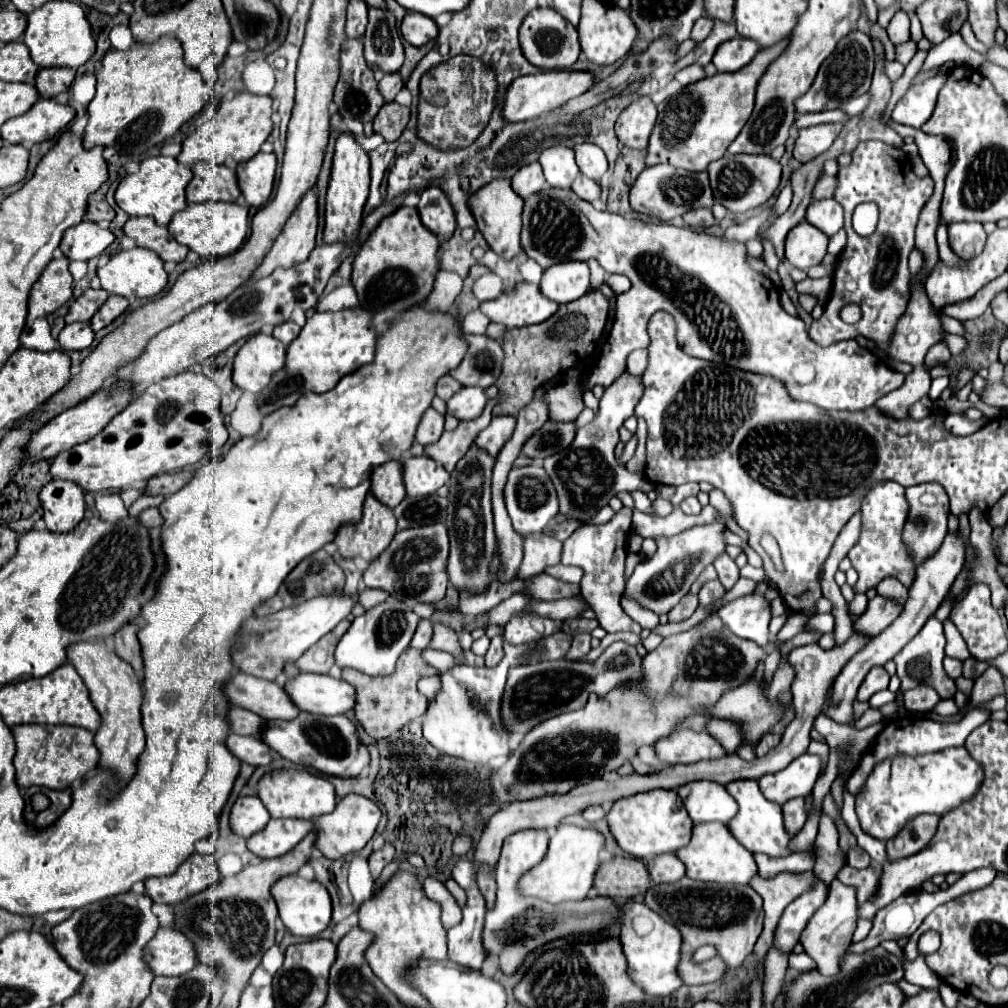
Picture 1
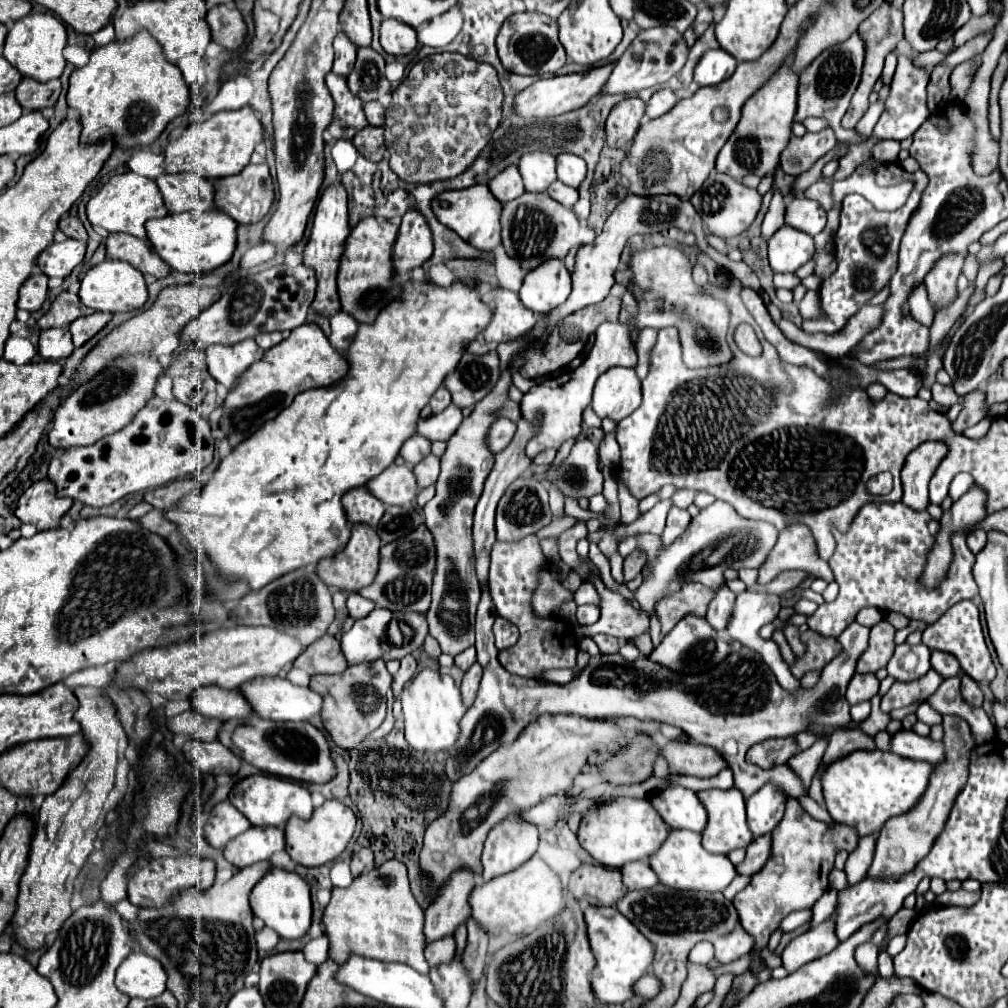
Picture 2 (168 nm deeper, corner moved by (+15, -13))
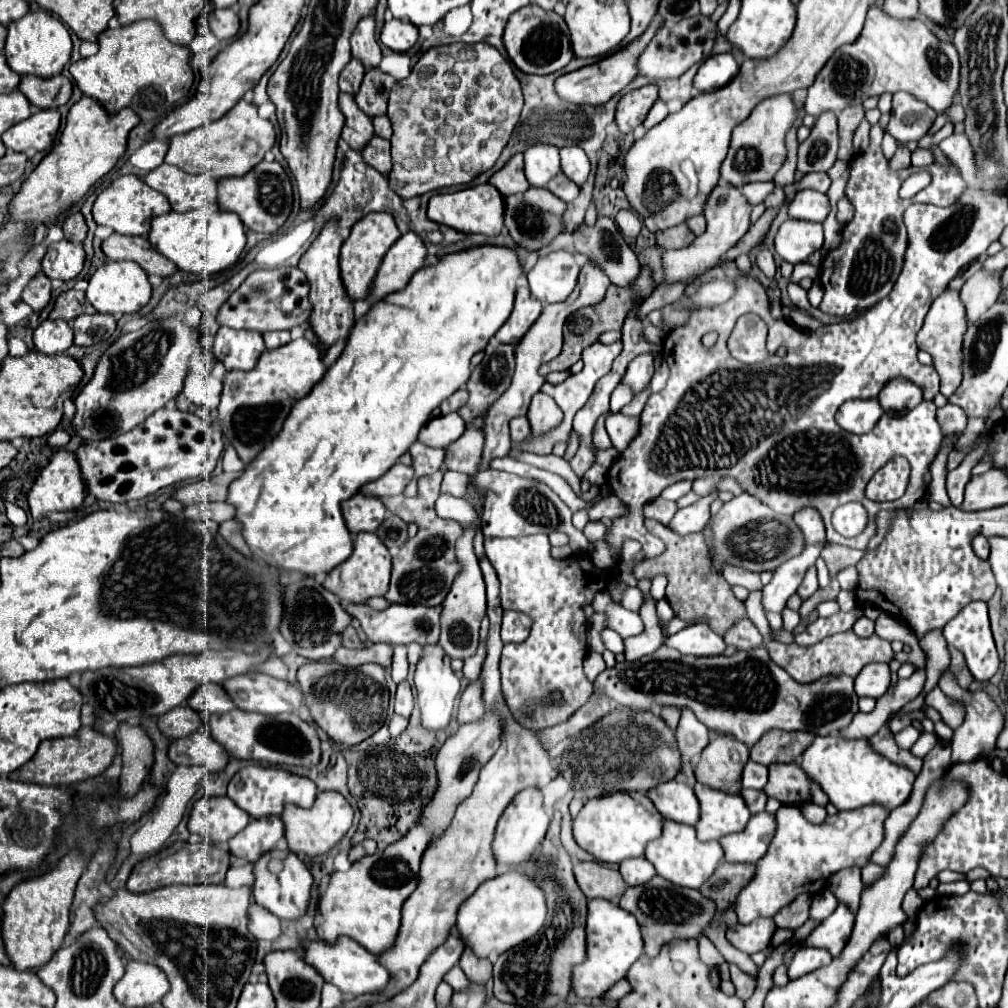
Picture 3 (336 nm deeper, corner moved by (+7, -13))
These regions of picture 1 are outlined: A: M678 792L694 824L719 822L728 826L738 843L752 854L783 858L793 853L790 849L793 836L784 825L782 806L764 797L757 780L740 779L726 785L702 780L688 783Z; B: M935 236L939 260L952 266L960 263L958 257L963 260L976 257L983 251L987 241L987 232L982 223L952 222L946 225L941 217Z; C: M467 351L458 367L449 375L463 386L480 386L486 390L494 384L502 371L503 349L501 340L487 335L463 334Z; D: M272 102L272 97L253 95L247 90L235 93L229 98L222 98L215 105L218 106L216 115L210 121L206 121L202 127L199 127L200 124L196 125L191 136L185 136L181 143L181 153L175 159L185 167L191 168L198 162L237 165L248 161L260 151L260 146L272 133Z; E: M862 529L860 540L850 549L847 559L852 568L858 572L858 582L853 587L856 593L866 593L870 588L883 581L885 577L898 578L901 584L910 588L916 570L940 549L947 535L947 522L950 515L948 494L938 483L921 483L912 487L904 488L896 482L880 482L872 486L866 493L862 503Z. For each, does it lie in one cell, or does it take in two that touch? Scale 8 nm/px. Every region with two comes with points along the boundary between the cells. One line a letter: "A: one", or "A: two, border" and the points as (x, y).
A: two, border (725, 785), (727, 792), (737, 804), (736, 813), (726, 825)
B: two, border (946, 225), (949, 247), (958, 256)
C: one
D: one
E: two, border (905, 488), (904, 495), (908, 507), (902, 525), (901, 540), (914, 568)

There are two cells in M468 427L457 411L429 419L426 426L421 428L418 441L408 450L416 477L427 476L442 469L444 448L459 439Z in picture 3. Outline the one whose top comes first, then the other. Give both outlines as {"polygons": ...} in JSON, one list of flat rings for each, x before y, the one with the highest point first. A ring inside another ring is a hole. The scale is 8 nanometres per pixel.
{"polygons":[[[457,411,450,412,429,419,429,422,425,427,421,428,418,434,418,442,444,449,459,439,468,427,468,424]],[[417,441,409,447,408,452,410,452,412,468,417,478,433,474,444,465,445,450,443,448,427,446]]]}

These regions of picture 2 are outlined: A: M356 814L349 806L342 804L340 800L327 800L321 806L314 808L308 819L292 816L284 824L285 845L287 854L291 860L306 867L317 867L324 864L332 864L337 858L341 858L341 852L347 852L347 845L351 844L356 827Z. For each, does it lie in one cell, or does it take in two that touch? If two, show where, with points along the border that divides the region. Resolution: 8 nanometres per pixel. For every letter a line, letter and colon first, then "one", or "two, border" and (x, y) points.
A: one

